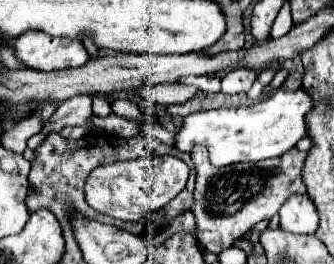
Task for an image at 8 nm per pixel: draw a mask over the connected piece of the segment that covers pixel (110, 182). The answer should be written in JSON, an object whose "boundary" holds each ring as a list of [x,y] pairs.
{"boundary":[[[153,156],[145,160],[115,162],[95,168],[85,184],[85,200],[99,214],[119,220],[141,220],[149,212],[161,210],[169,204],[187,184],[189,166],[175,156]]]}

